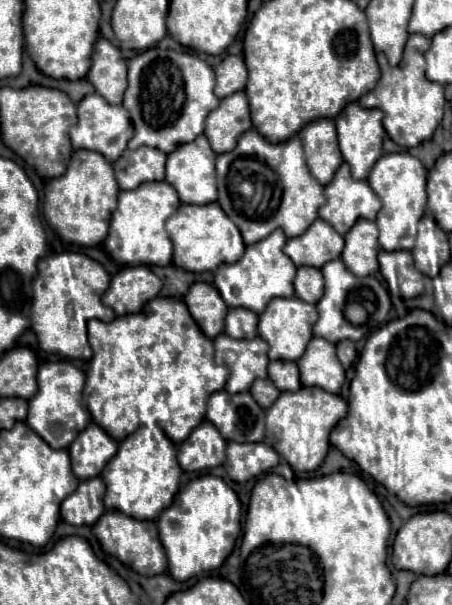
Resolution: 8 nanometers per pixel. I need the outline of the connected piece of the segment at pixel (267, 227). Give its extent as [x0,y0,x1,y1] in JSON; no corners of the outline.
[216,129,324,245]

